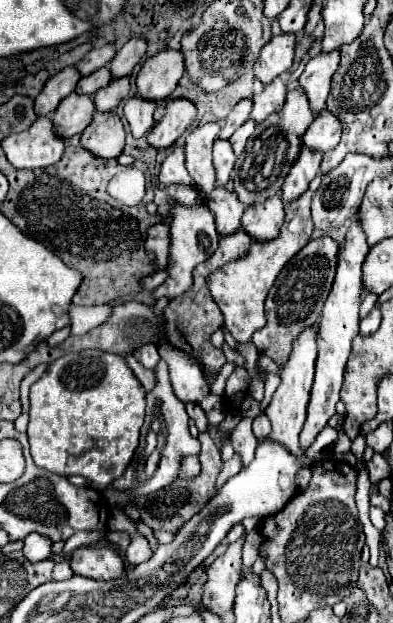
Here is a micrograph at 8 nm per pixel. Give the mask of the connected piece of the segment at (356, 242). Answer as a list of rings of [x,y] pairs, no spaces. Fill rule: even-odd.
[[[353,216],[353,222],[347,232],[347,240],[341,246],[339,252],[339,266],[337,266],[337,276],[331,288],[331,294],[325,302],[321,320],[317,324],[317,366],[315,366],[315,384],[311,390],[311,400],[309,400],[309,410],[307,410],[307,420],[301,430],[301,448],[309,448],[317,434],[325,428],[327,420],[335,414],[335,404],[339,402],[339,390],[343,384],[343,372],[345,364],[351,352],[351,342],[359,334],[359,304],[361,304],[361,264],[369,252],[365,232],[359,226],[359,220]]]

